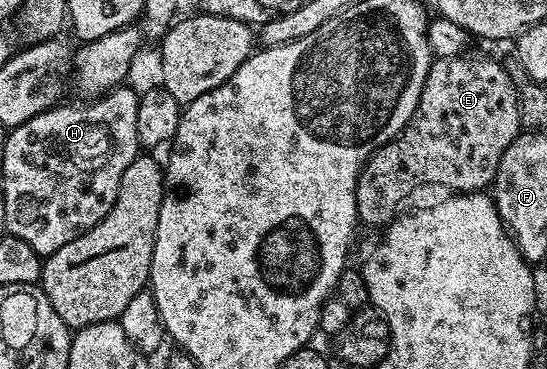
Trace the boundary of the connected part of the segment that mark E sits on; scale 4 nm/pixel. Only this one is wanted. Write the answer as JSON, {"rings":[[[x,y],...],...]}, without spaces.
{"rings":[[[461,54],[459,56],[446,56],[433,59],[432,68],[428,72],[426,82],[422,86],[422,94],[418,98],[418,106],[414,110],[410,122],[393,140],[386,142],[380,148],[376,149],[376,151],[372,153],[372,157],[365,162],[364,168],[360,171],[360,177],[356,179],[356,215],[361,225],[380,224],[379,226],[387,226],[391,224],[401,211],[400,203],[402,203],[415,188],[420,188],[423,184],[445,184],[446,187],[452,188],[448,190],[455,190],[457,193],[462,193],[478,192],[487,189],[487,184],[489,187],[489,185],[495,181],[496,171],[502,162],[502,154],[506,154],[506,146],[510,146],[510,142],[514,142],[514,138],[519,136],[522,131],[519,98],[516,94],[515,86],[511,84],[511,80],[507,77],[506,70],[503,69],[499,59],[491,60],[488,56],[468,55],[469,54]]]}

